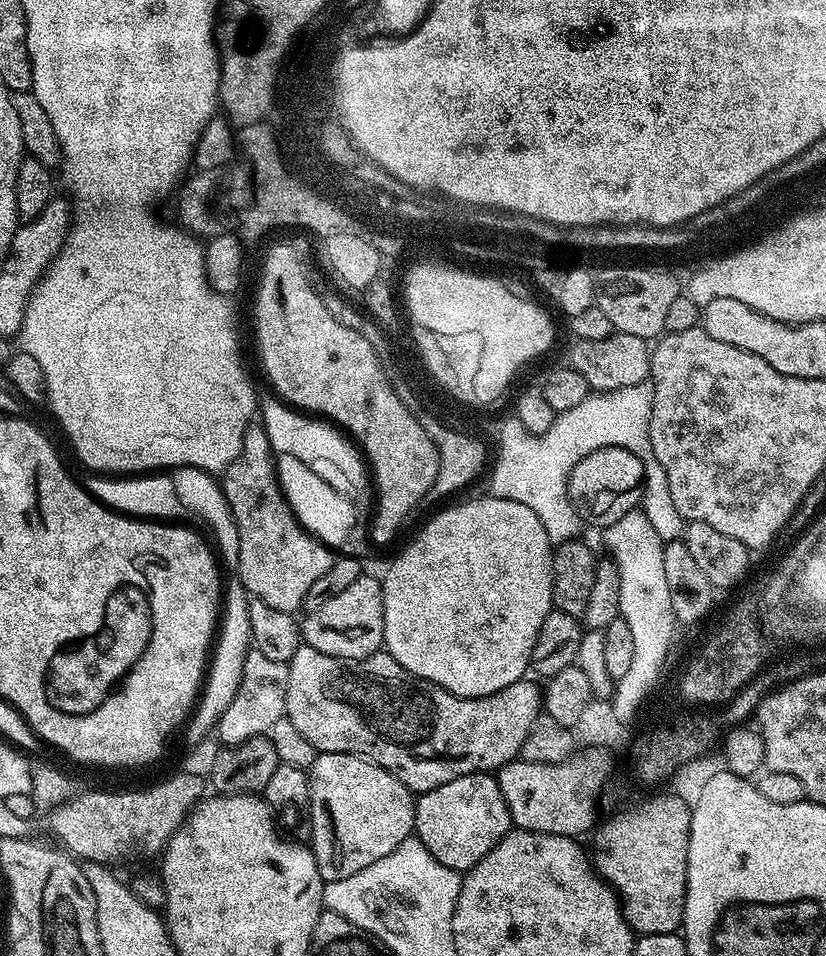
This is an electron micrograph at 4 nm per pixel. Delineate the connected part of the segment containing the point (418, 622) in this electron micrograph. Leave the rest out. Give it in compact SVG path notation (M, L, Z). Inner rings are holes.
M485 494L481 500L468 500L465 504L456 504L453 508L444 508L396 557L392 560L392 565L388 568L388 573L382 576L384 585L384 642L383 647L389 656L393 656L406 670L410 670L410 674L414 674L420 680L429 680L438 686L442 686L450 694L455 696L489 696L498 690L502 690L506 686L510 686L514 682L525 679L526 673L529 671L532 663L532 651L534 650L534 638L538 638L538 630L542 630L542 622L546 622L546 614L554 611L552 606L552 554L554 545L550 542L550 538L546 538L546 530L542 530L542 522L538 522L538 514L534 514L534 510L530 510L530 506L522 506L522 502L510 502L506 498L498 498L491 494Z

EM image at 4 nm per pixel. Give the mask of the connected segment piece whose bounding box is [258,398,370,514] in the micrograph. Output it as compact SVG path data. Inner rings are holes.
M261 399L258 412L261 417L264 415L262 426L270 438L273 453L298 458L338 494L348 499L357 513L364 514L364 511L367 513L370 508L370 472L357 445L335 424L325 422L315 415L305 414L279 399L271 399Z

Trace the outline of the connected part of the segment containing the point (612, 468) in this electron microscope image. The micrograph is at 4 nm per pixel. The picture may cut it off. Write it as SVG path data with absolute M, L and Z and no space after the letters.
M603 448L586 454L576 463L568 479L568 497L585 525L593 524L597 530L603 530L641 503L643 487L644 467L630 450Z

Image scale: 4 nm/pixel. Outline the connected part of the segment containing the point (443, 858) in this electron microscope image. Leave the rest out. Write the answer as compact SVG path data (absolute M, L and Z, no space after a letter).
M471 772L465 776L455 776L450 782L429 792L419 793L416 801L416 827L414 835L450 870L461 874L468 872L513 827L512 815L502 798L495 775L487 772Z

